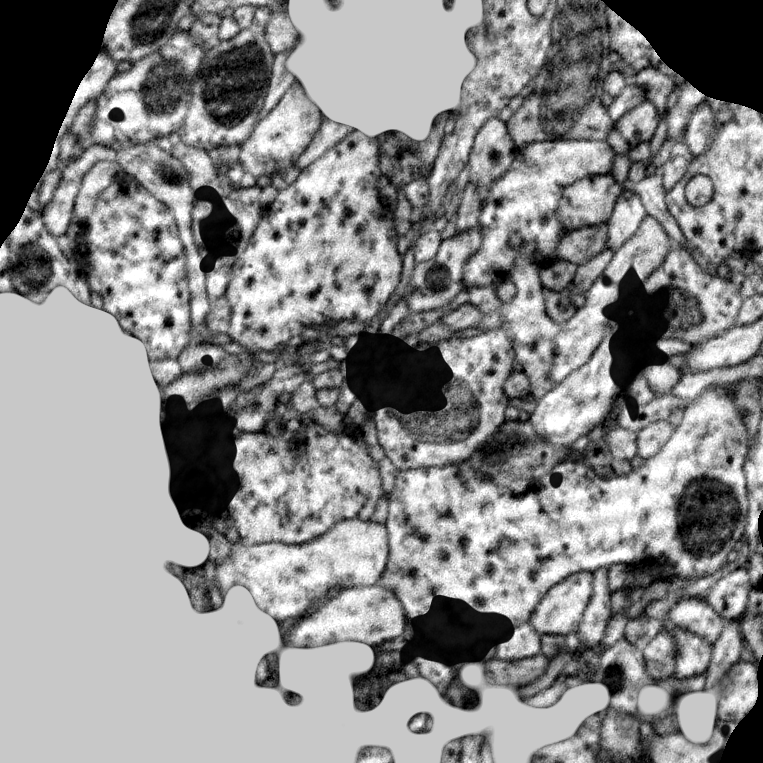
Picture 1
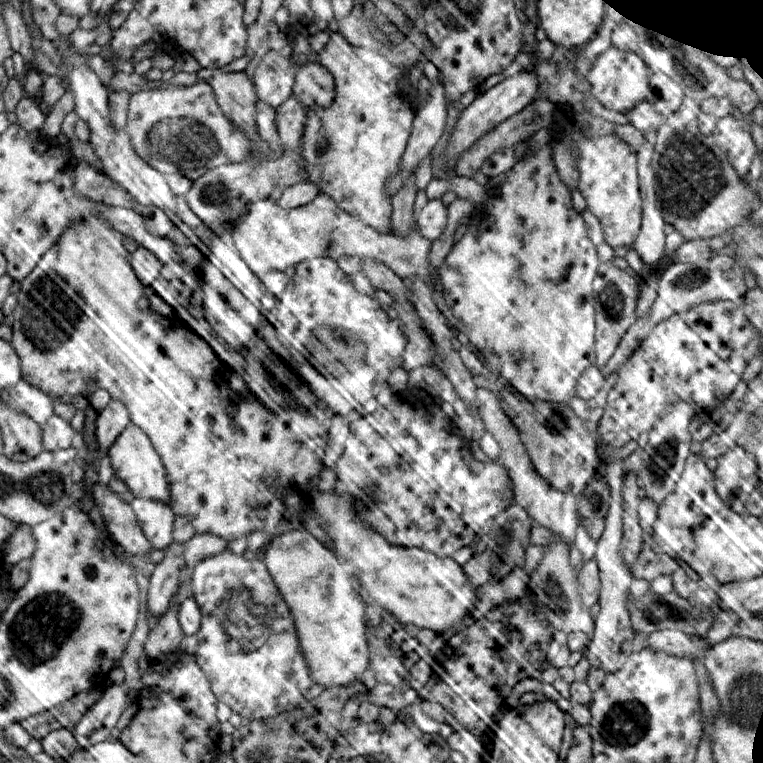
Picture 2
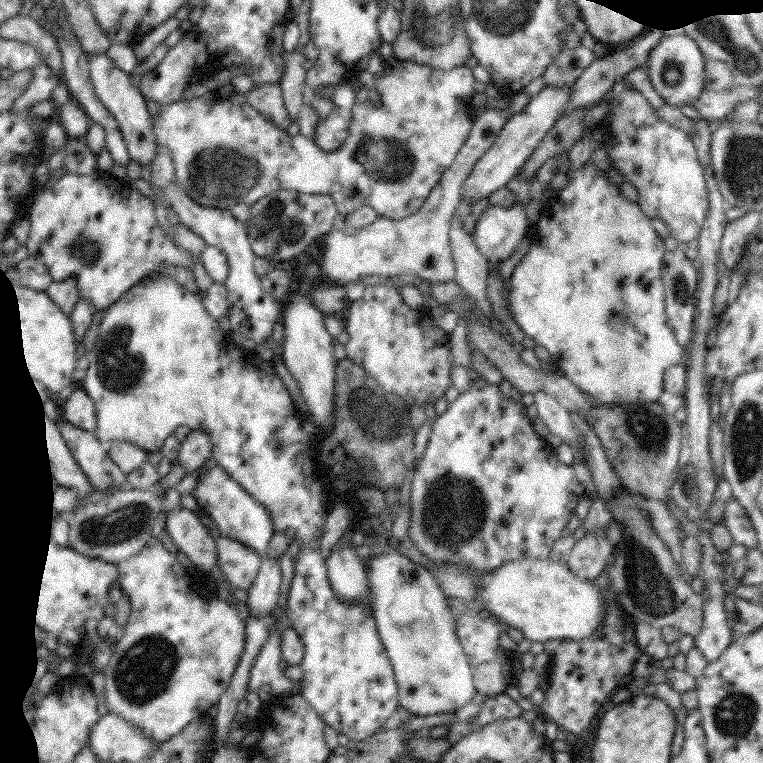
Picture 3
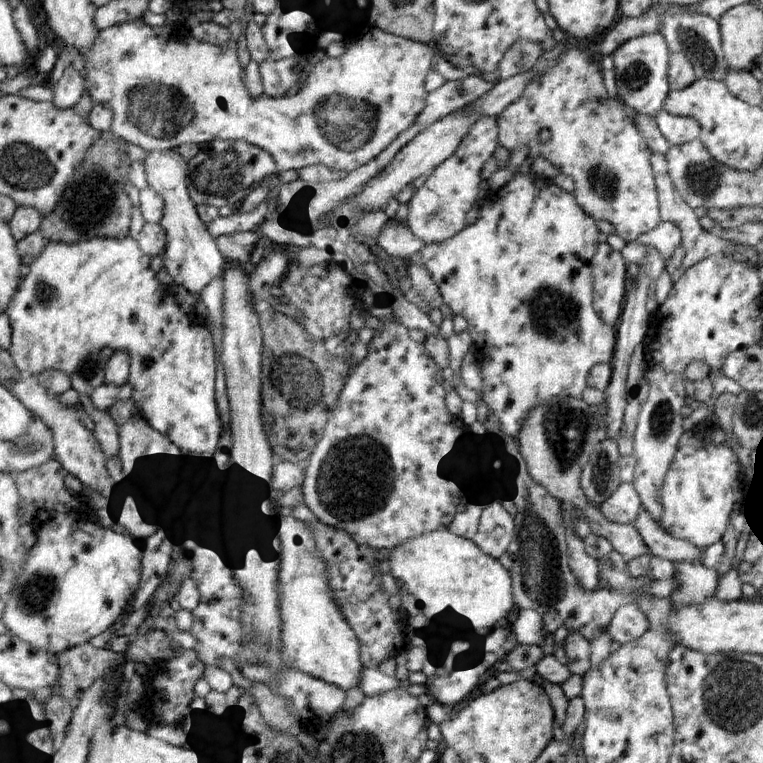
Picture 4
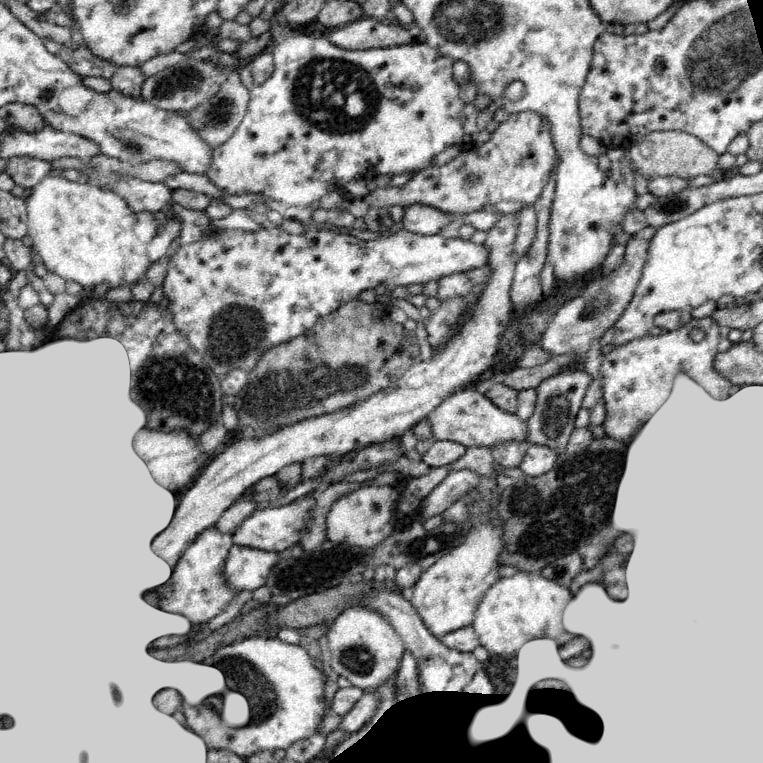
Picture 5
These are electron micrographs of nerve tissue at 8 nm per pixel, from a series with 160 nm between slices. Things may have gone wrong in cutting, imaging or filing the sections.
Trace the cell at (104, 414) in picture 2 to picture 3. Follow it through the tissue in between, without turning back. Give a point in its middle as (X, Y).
(197, 448)

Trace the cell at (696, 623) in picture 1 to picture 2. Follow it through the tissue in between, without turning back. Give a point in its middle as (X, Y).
(27, 399)

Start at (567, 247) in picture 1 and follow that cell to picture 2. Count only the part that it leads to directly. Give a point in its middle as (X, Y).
(291, 117)

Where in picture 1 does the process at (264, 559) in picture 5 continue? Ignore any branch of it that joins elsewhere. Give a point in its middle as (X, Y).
(523, 641)

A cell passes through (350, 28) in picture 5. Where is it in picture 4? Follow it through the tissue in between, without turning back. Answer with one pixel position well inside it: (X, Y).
(610, 287)

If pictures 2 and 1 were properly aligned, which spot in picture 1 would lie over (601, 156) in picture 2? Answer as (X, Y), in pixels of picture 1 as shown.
(304, 108)

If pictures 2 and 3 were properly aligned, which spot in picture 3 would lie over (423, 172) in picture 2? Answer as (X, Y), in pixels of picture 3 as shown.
(473, 182)

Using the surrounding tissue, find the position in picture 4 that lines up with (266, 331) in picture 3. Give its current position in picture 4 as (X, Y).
(188, 274)

